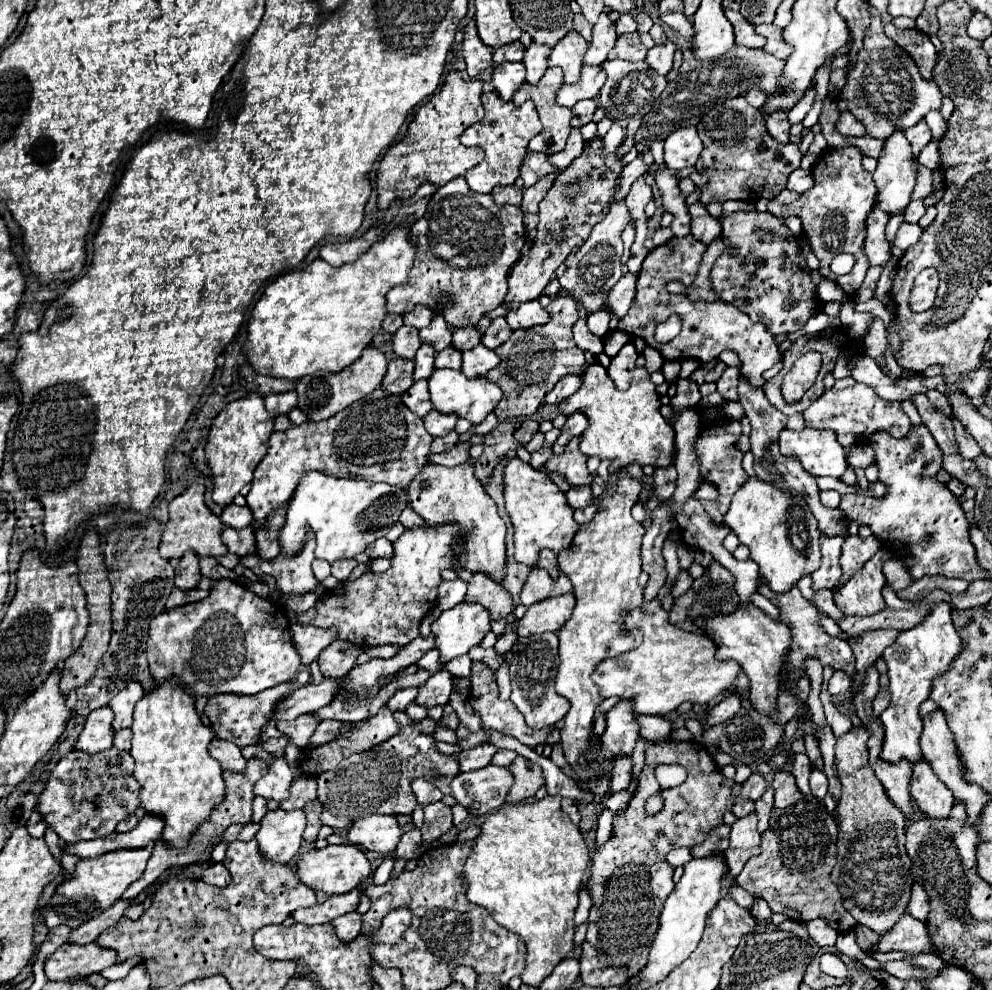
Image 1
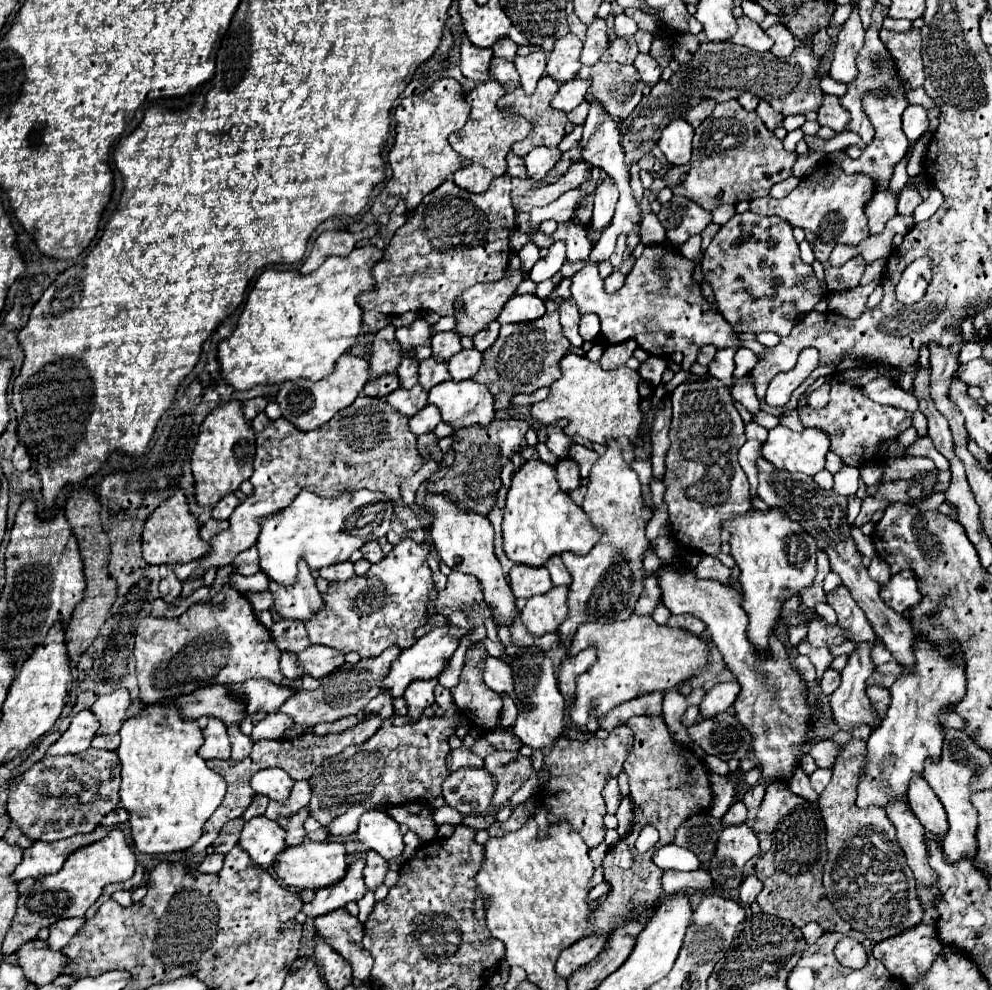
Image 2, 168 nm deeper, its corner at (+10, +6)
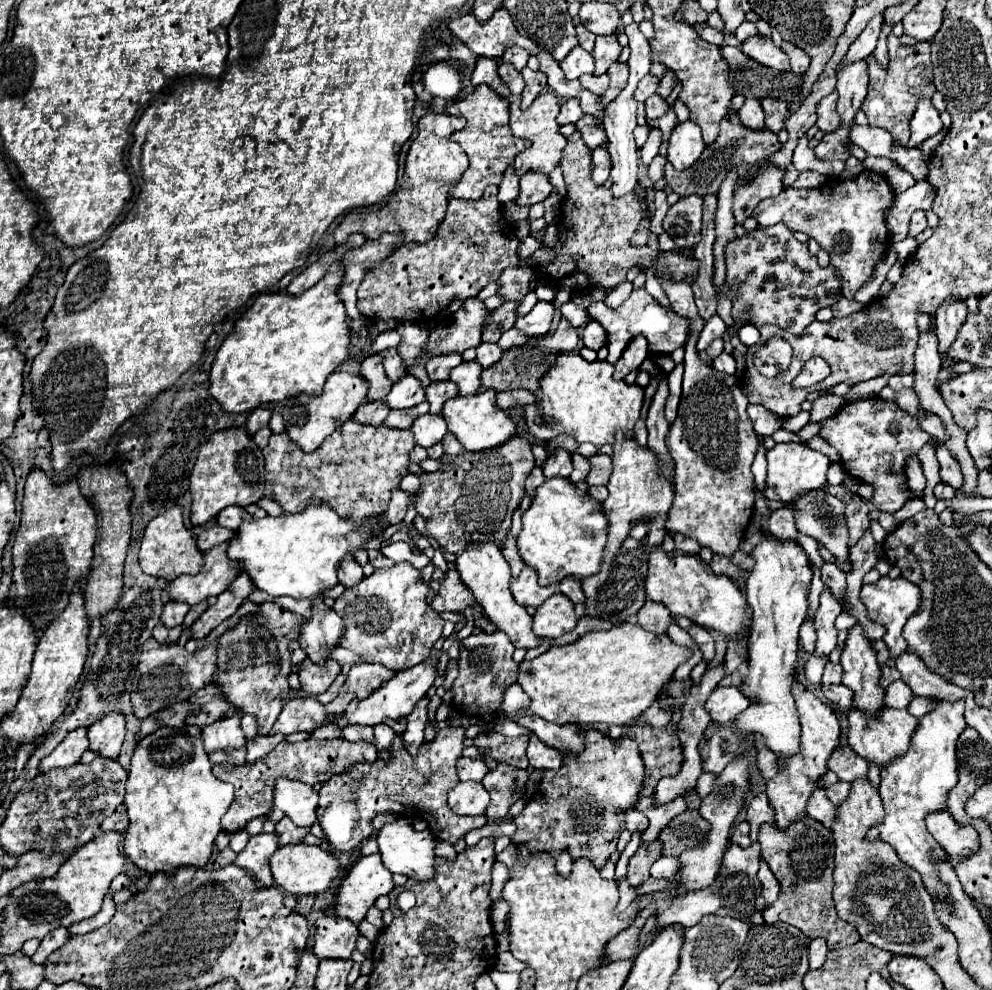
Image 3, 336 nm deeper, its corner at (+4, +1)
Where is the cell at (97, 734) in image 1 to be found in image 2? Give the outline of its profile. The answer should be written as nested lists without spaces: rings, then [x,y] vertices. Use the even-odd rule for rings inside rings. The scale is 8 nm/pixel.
[[[82,710],[78,712],[68,730],[54,742],[48,750],[50,756],[62,756],[62,754],[78,754],[90,748],[92,738],[96,736],[98,730],[98,718],[94,718],[92,710]]]

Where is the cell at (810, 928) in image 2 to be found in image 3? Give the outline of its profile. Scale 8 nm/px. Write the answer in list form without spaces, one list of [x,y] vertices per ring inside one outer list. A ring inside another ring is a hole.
[[[824,939],[810,941],[810,969],[818,969],[820,965],[824,965],[826,953],[828,953],[828,947],[826,947]]]

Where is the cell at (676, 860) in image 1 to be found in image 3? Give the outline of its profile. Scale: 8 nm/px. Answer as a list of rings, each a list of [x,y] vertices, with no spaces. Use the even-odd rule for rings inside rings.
[[[660,857],[660,859],[652,865],[650,875],[656,877],[656,879],[674,881],[676,871],[678,871],[678,859],[676,859],[676,857]]]

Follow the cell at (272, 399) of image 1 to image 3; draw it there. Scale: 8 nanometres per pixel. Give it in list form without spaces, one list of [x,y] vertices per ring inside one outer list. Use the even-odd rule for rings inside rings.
[[[264,407],[254,409],[254,411],[248,415],[248,423],[246,423],[246,431],[248,431],[248,435],[252,437],[260,427],[266,427],[268,421],[270,421],[270,415],[272,415],[270,409],[264,409]]]

